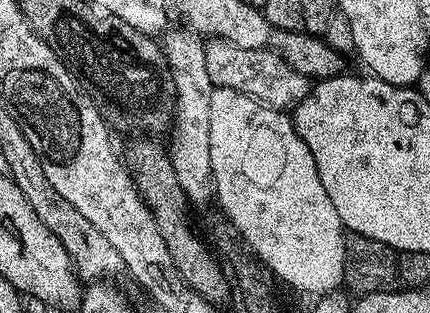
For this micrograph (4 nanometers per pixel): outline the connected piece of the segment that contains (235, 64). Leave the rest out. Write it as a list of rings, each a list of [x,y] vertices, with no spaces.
[[[210,39],[205,48],[208,77],[214,87],[236,89],[236,93],[244,93],[265,107],[280,112],[297,107],[312,90],[311,80],[269,49],[240,49],[226,39]]]

